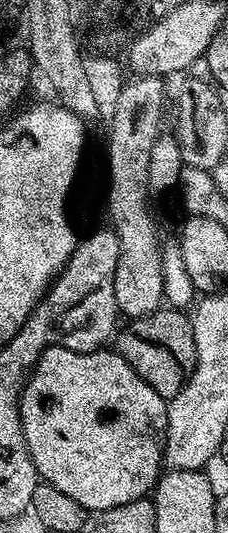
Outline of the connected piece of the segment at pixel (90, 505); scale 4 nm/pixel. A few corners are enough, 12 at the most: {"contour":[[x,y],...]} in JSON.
{"contour":[[48,347],[20,392],[37,476],[145,498],[168,403],[115,349]]}

